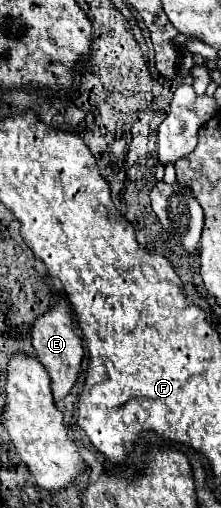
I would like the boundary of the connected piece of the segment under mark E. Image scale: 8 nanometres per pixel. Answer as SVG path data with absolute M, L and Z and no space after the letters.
M60 298L58 304L52 310L48 310L44 316L40 316L34 322L34 328L32 328L32 346L34 346L36 358L42 362L42 366L50 374L52 394L54 394L54 400L58 404L72 390L72 386L74 386L74 382L78 378L78 372L80 372L82 356L84 356L82 340L80 340L80 336L78 336L78 332L74 328L72 308L70 308L70 304L64 298Z

